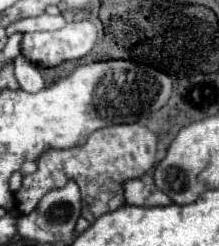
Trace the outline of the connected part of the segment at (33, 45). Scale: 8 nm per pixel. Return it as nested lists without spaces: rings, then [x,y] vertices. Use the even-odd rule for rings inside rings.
[[[71,21],[63,29],[53,31],[53,33],[25,33],[21,53],[33,63],[55,67],[63,61],[85,57],[93,49],[95,43],[97,43],[97,29],[91,21]]]

